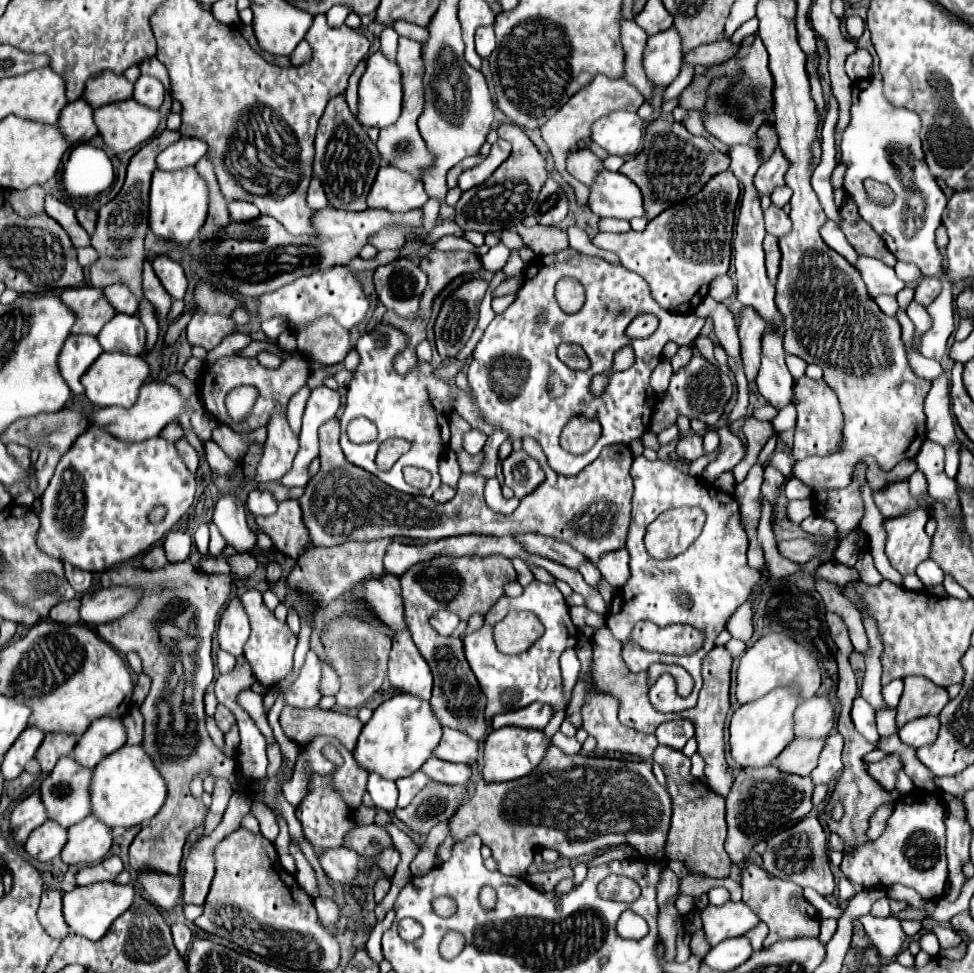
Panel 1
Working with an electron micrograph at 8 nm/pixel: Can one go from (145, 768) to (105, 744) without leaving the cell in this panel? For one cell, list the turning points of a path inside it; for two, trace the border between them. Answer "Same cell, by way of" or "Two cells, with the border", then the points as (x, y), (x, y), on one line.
Two cells, with the border (93, 769), (106, 756), (113, 754), (116, 750), (126, 745)

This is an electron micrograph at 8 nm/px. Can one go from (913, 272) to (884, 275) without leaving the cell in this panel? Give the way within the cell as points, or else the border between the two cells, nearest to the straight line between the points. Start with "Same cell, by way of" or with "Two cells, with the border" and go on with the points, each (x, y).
Two cells, with the border (894, 267), (894, 270), (896, 271), (898, 278), (901, 278), (905, 283), (908, 284)

